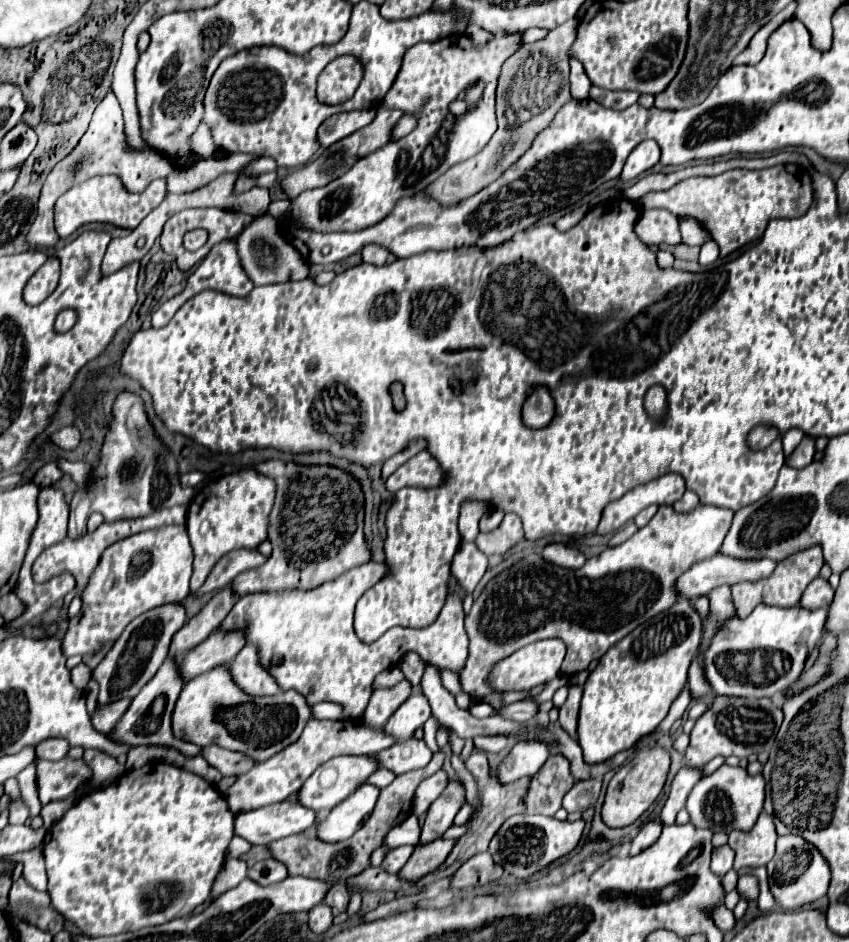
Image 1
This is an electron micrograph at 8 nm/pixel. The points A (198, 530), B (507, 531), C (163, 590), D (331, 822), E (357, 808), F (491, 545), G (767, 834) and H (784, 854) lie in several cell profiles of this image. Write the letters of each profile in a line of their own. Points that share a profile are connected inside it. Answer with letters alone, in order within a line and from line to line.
A
B F
C
D E
G
H

